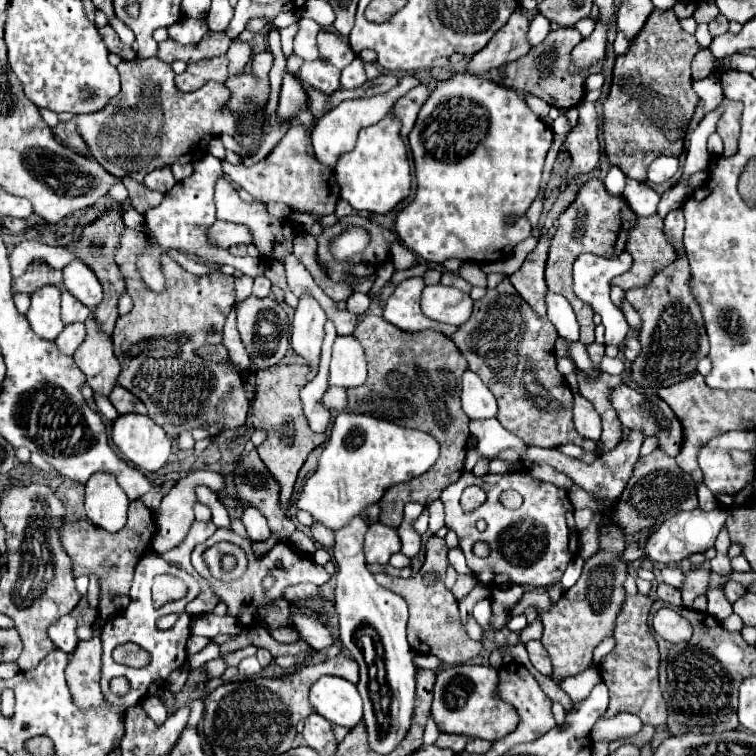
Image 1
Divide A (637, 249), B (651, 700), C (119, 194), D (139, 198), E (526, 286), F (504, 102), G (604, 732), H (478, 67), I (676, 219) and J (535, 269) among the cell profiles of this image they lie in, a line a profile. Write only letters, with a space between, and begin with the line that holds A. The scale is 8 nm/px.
A
B
C
D
E J
F
G
H
I

